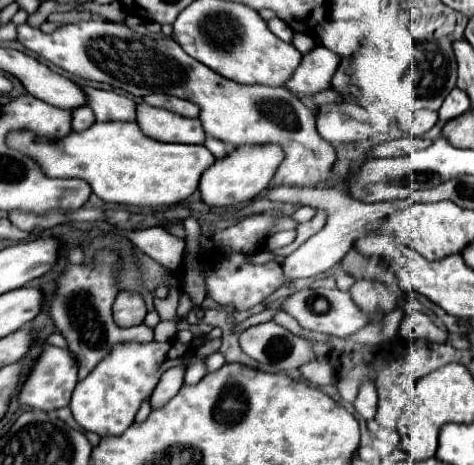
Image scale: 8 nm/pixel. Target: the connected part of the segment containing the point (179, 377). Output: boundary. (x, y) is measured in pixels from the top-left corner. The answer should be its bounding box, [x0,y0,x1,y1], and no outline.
[151,367,185,409]

